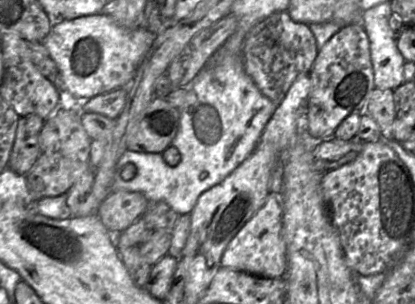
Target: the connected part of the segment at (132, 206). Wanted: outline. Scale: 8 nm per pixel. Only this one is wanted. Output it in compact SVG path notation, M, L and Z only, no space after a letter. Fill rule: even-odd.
M112 191L101 202L98 215L108 231L116 236L139 219L149 204L140 192Z

